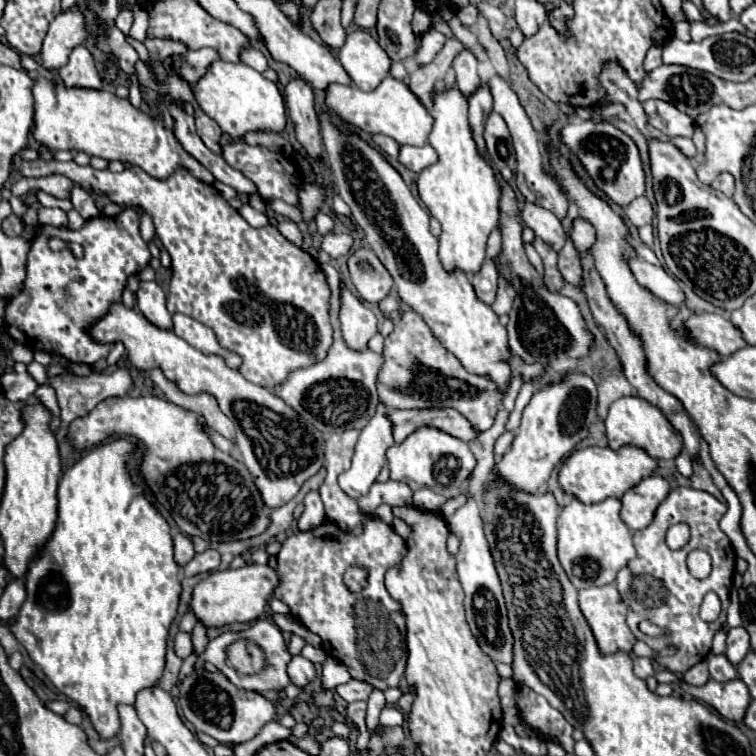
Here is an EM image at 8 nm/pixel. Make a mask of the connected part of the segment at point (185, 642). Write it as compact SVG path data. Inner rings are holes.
M180 632L174 642L176 642L176 654L180 658L190 656L190 652L192 652L192 636L190 636L190 632Z

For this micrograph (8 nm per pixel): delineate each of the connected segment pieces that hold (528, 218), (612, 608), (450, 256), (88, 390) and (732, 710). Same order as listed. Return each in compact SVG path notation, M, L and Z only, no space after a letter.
M526 202L522 208L522 220L524 226L528 226L538 238L542 238L556 252L560 252L560 248L564 246L564 230L560 220L550 210Z
M606 584L580 590L578 600L602 654L614 654L616 650L632 652L636 638L626 624L626 606L616 586Z
M456 86L442 94L434 94L430 114L434 118L434 126L428 142L438 152L440 160L420 172L418 194L430 214L442 224L438 256L444 270L478 274L486 256L488 236L498 226L496 194L500 194L500 190L496 190L496 176L488 162L476 154L476 144L472 142L468 126L468 98L460 94Z
M28 362L26 364L26 372L28 376L32 376L38 386L40 384L48 384L56 390L56 396L58 396L58 404L60 404L60 410L62 410L62 426L56 431L56 439L60 443L67 434L68 424L74 420L74 418L80 418L84 414L88 414L96 404L100 404L102 400L110 398L110 396L124 396L128 390L134 388L134 378L132 378L132 372L128 366L122 366L120 370L114 370L110 374L104 374L104 372L92 372L92 374L86 374L86 376L76 376L76 374L58 374L58 376L50 376L48 374L48 368L38 364L38 362Z
M708 680L704 686L688 686L684 684L684 690L692 694L694 698L710 704L722 718L740 722L746 714L746 708L750 704L750 692L748 686L742 680L730 680L730 682L716 682Z

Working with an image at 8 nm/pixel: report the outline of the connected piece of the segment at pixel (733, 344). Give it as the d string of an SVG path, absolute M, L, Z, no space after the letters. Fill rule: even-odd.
M698 312L686 320L684 328L694 342L716 350L722 358L728 358L736 350L746 346L742 332L730 320L722 318L720 314Z

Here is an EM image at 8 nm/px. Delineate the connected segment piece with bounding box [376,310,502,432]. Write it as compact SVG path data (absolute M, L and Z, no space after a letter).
M412 310L404 312L400 322L394 326L394 330L384 338L384 350L382 350L384 362L380 366L378 372L378 380L376 380L376 388L378 388L378 396L380 402L386 408L392 410L418 410L418 408L454 408L458 410L470 424L474 430L482 432L488 430L496 418L498 406L502 402L502 396L496 392L496 386L492 386L492 382L488 382L488 378L480 378L474 374L468 374L458 358L454 354L448 354L448 350L444 350L444 346L440 346L440 342L436 342L436 338L432 338L432 332L428 330L426 322Z

